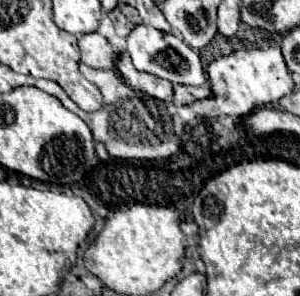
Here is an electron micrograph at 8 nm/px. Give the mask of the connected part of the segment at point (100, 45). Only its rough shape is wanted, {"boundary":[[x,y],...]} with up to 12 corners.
{"boundary":[[100,33],[78,39],[82,61],[112,69],[116,53]]}

